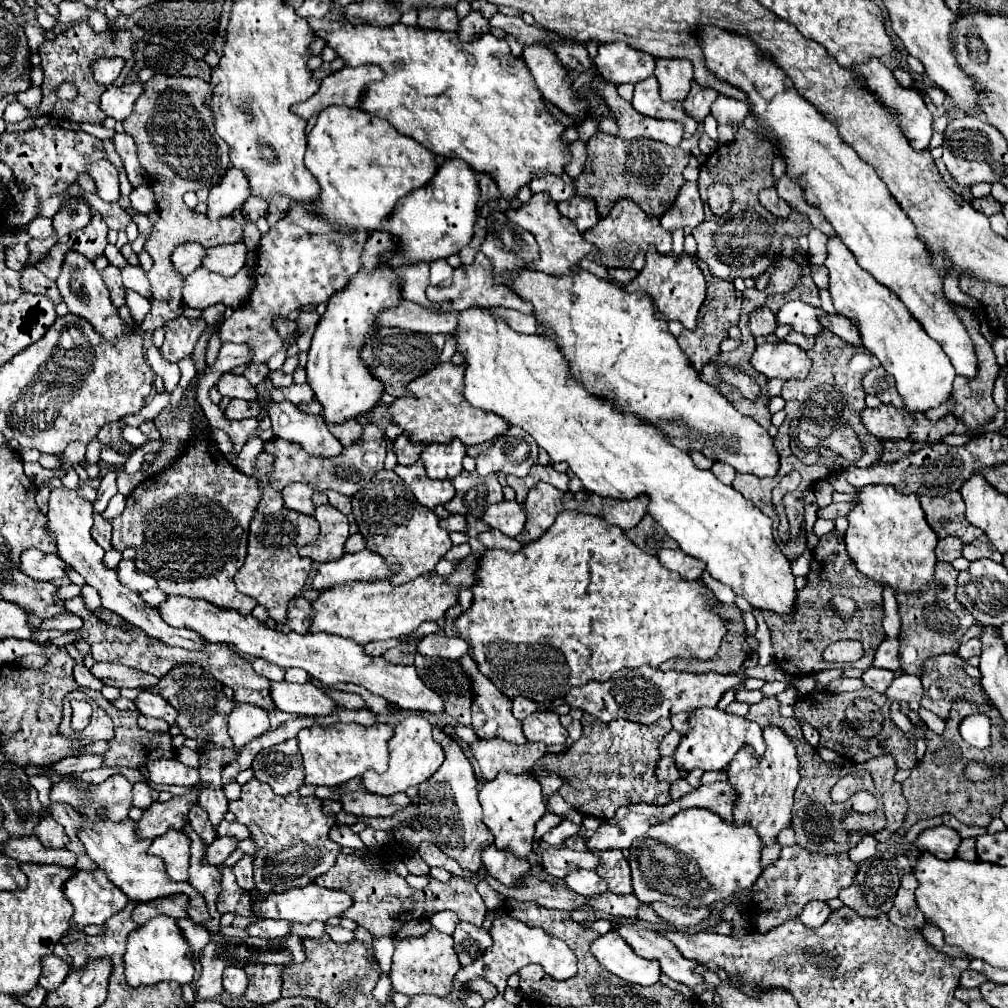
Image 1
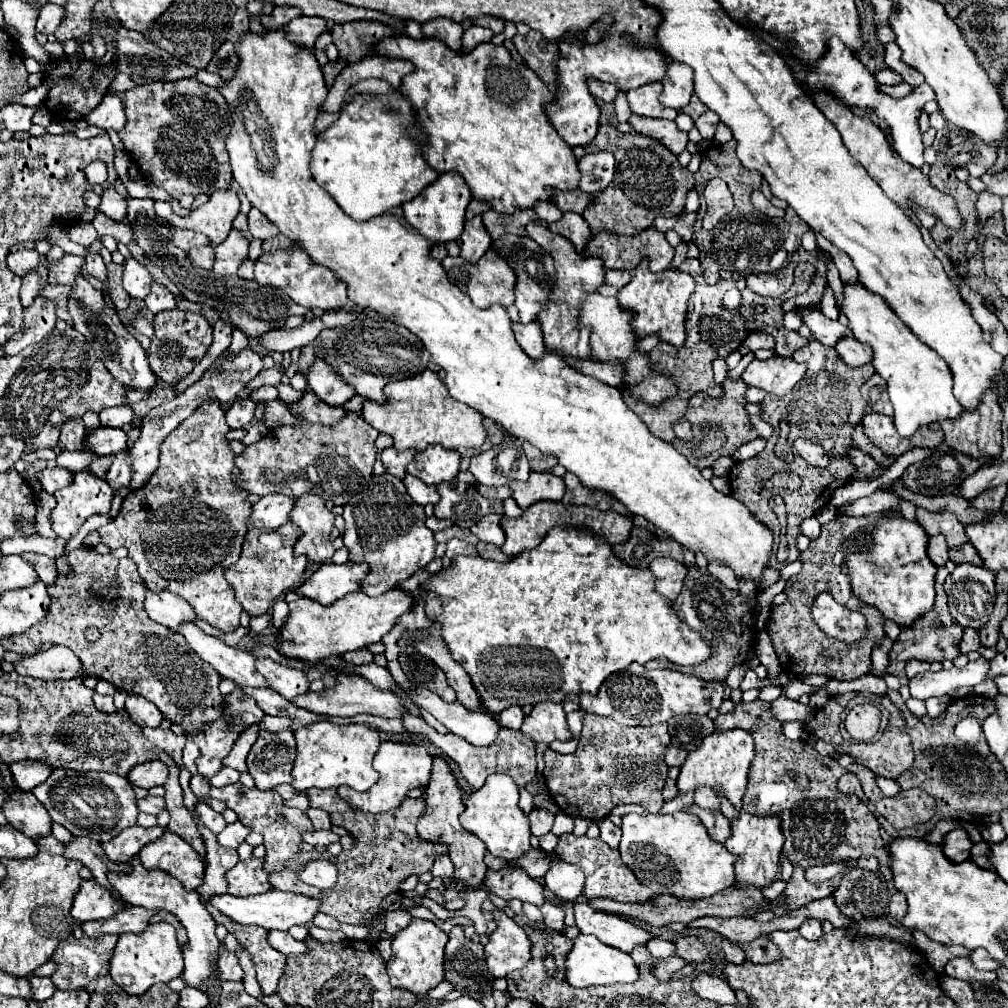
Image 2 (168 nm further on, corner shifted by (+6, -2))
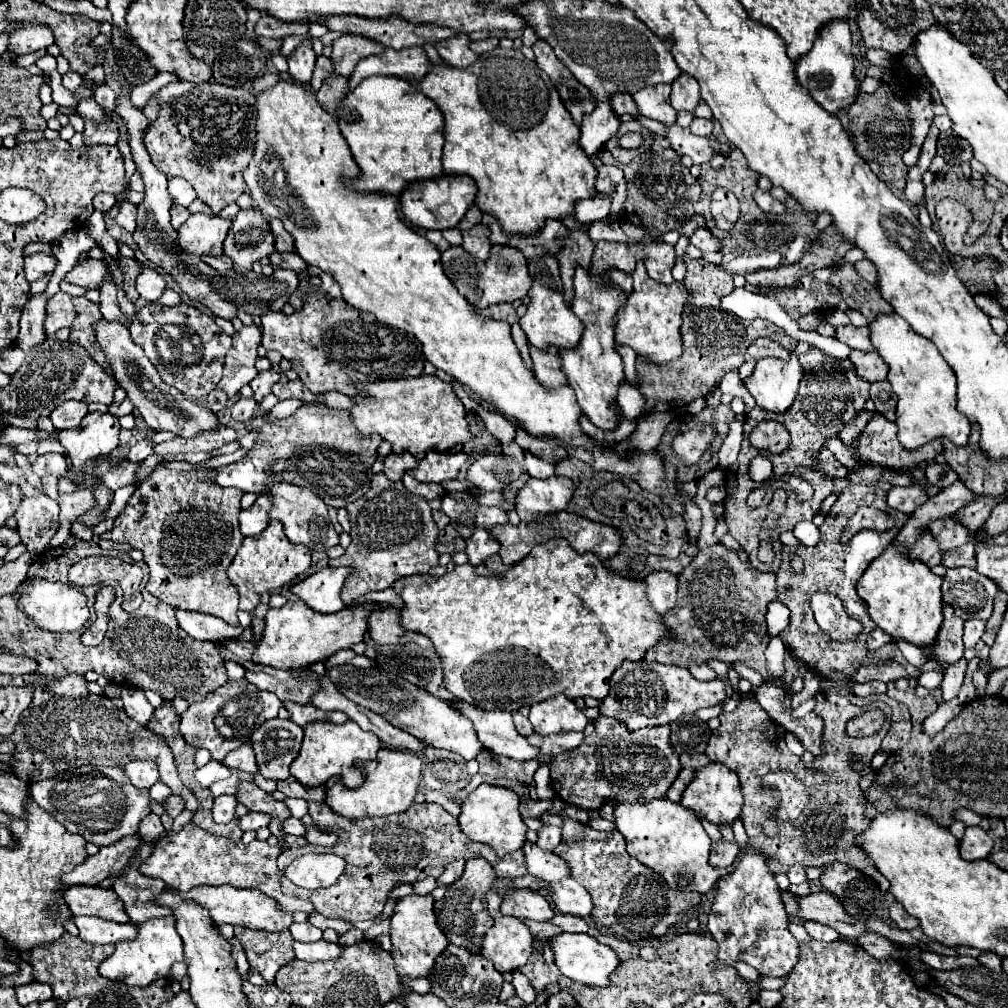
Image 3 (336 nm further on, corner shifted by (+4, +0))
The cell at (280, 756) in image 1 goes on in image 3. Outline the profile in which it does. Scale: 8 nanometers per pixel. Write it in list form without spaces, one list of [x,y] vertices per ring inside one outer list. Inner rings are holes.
[[[291,719],[265,721],[251,735],[259,773],[265,779],[285,781],[289,777],[289,765],[299,755],[301,741],[303,741],[303,729],[297,727]]]

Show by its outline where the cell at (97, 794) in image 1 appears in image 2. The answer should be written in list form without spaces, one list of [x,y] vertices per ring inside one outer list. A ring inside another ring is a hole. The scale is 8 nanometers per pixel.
[[[53,769],[49,779],[33,789],[33,795],[43,803],[53,823],[67,827],[73,835],[89,837],[97,843],[111,841],[123,829],[137,823],[137,797],[125,777],[115,773],[73,773],[71,769]],[[65,771],[65,773],[63,773]],[[53,789],[55,789],[55,811],[53,811]],[[77,813],[77,815],[75,815]]]

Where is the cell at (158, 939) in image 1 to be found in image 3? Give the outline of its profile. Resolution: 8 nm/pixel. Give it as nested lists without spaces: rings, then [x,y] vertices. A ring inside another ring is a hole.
[[[169,915],[141,923],[137,939],[115,943],[115,953],[99,965],[99,973],[103,973],[107,979],[123,981],[125,985],[147,987],[155,979],[169,977],[171,967],[177,961],[183,961],[183,941],[175,929],[175,917]]]

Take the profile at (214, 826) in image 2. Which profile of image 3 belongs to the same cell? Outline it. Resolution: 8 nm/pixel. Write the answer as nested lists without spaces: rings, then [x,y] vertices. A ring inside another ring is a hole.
[[[221,795],[221,797],[215,797],[215,803],[213,803],[213,819],[217,823],[229,823],[233,821],[235,817],[235,805],[237,805],[237,799],[233,795]]]

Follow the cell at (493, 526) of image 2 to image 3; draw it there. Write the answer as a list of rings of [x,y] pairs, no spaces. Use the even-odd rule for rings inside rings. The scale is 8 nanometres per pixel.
[[[475,529],[475,533],[467,539],[465,551],[471,565],[481,565],[489,555],[499,551],[499,541],[495,541],[487,529]]]

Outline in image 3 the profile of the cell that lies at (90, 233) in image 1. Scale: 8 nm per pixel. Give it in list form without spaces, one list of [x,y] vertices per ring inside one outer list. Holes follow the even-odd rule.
[[[109,273],[107,281],[103,281],[103,285],[99,287],[101,291],[101,313],[105,319],[109,321],[121,321],[127,323],[127,319],[123,317],[123,313],[119,311],[119,303],[117,303],[117,283],[113,279],[113,275]]]

